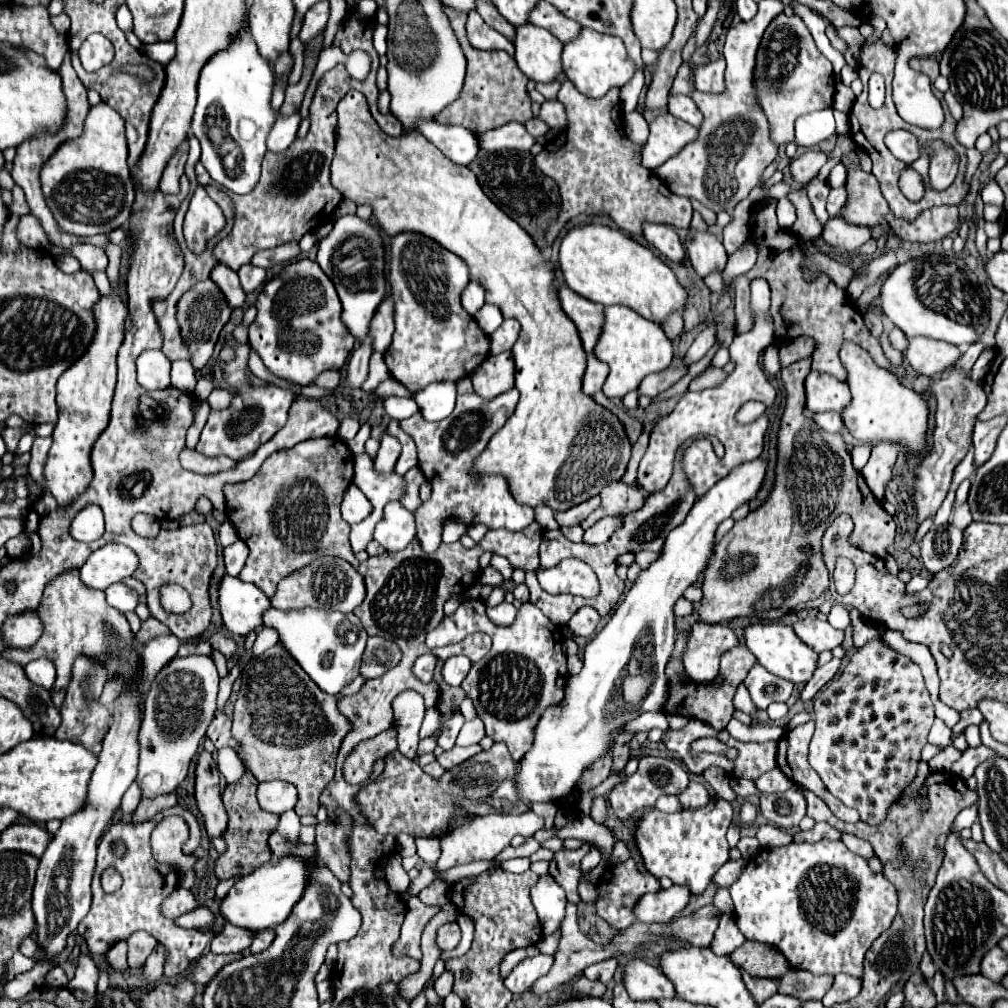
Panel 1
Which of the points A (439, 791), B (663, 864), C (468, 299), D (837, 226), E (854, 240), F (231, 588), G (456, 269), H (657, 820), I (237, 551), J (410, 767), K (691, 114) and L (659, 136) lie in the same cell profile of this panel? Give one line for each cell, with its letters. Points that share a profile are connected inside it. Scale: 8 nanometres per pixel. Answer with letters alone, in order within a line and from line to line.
A J
B H
C
D E
F
G
I
K
L

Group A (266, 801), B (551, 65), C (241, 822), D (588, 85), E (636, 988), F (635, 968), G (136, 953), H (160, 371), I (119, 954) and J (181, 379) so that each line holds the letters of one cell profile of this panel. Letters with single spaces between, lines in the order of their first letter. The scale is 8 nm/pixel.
A
B
C
D
E F
G
H
I
J

